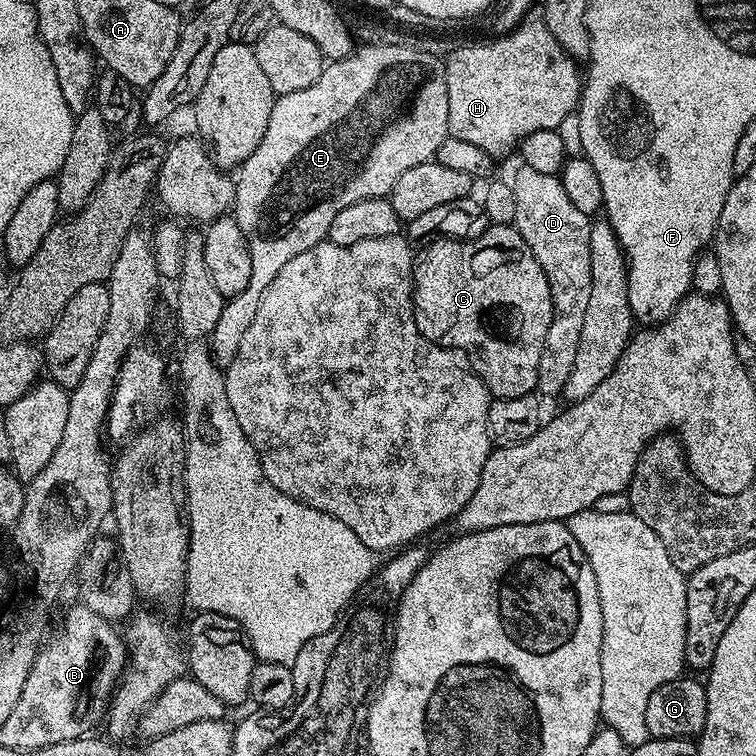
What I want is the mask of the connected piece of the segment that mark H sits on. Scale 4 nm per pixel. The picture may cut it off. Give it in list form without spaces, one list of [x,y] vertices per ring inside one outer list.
[[[529,15],[515,29],[500,37],[502,37],[501,40],[492,40],[489,44],[464,44],[461,48],[453,47],[447,53],[444,60],[446,94],[448,95],[449,133],[454,138],[462,138],[462,142],[470,142],[471,145],[478,146],[478,150],[486,150],[486,154],[490,154],[493,158],[500,158],[500,156],[506,155],[511,148],[513,151],[519,145],[520,141],[526,138],[526,134],[534,134],[534,130],[542,130],[543,128],[559,129],[561,127],[560,123],[571,112],[573,115],[577,111],[582,91],[582,72],[581,69],[580,72],[576,69],[577,61],[569,56],[568,51],[558,42],[558,38],[554,38],[554,34],[550,34],[546,22],[539,15]]]

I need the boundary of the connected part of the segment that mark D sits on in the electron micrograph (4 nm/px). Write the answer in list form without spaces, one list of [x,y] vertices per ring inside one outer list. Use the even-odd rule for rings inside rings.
[[[520,166],[510,183],[514,190],[514,202],[518,206],[516,211],[516,231],[522,234],[526,246],[534,254],[538,266],[546,274],[546,282],[550,282],[550,294],[552,295],[552,321],[550,330],[546,334],[546,342],[540,359],[538,370],[538,382],[536,383],[539,395],[559,397],[566,386],[566,380],[570,378],[570,370],[574,370],[574,354],[578,354],[578,338],[582,334],[582,318],[586,306],[590,302],[590,230],[593,221],[582,210],[577,210],[566,190],[562,190],[562,182],[559,176],[542,174],[538,170]]]

